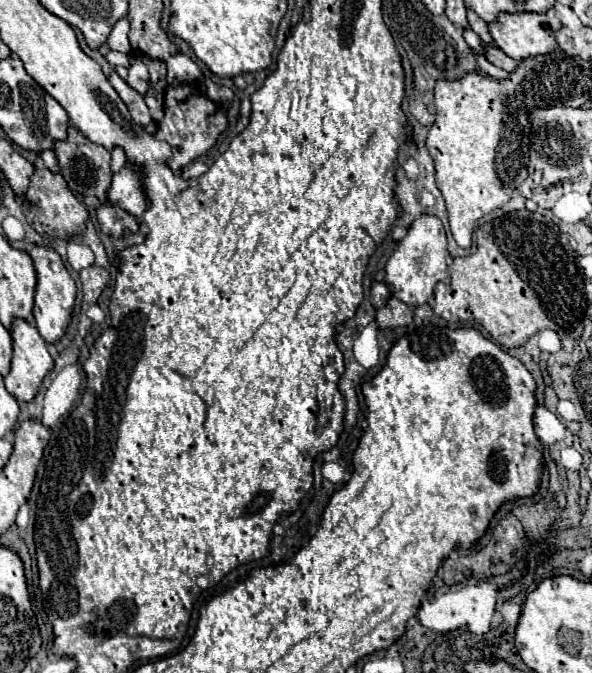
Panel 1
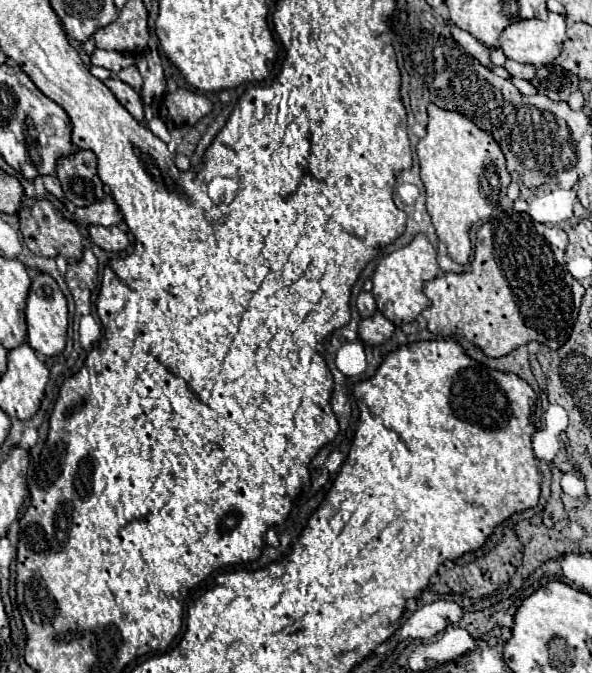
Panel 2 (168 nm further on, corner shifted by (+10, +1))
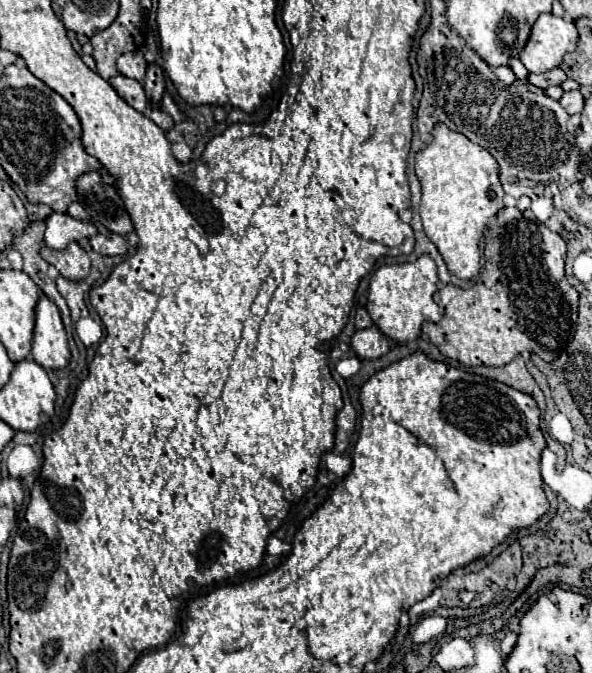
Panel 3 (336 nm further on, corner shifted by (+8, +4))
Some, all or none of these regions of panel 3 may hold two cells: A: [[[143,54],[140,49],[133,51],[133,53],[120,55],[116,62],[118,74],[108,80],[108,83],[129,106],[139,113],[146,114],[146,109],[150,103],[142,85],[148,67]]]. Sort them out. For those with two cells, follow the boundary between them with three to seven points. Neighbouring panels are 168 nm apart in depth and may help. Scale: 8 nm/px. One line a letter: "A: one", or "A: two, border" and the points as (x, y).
A: two, border (118, 74), (124, 74), (141, 83)

